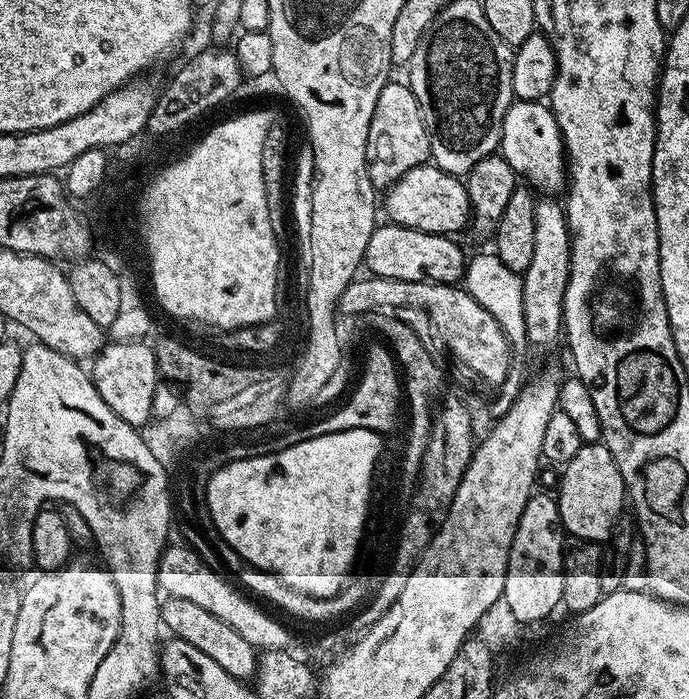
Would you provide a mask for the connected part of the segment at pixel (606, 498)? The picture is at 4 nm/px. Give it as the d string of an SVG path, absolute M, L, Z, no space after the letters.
M586 442L570 458L570 462L563 465L560 476L560 521L564 524L564 531L569 537L577 540L591 540L593 542L607 541L612 535L612 527L616 519L622 515L626 508L626 489L624 479L610 454L610 450L602 442Z

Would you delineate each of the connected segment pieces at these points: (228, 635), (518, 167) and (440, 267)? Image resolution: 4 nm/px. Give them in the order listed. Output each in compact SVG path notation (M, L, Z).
M168 596L162 603L160 619L163 627L167 631L169 628L172 631L169 633L175 639L190 642L190 646L202 650L202 654L214 658L214 662L218 662L218 666L222 666L222 670L226 670L226 674L230 674L234 679L248 682L255 677L258 649L246 642L237 630L228 626L221 618L216 618L194 602Z
M516 100L506 110L506 118L502 122L502 138L500 139L499 155L503 156L506 162L516 172L517 177L524 176L529 185L540 194L556 194L556 191L563 189L566 184L566 153L564 151L564 139L560 133L558 122L554 118L551 107L539 100Z
M391 222L377 227L370 238L370 246L366 246L366 268L373 276L386 278L402 278L403 280L423 280L434 284L456 284L463 277L466 265L466 253L455 244L455 239L439 232L419 232L413 228L404 228Z

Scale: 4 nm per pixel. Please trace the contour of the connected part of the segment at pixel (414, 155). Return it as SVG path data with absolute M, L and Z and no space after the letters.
M390 82L378 94L378 106L374 106L374 118L368 131L368 173L377 190L387 190L406 173L430 160L430 142L422 114L414 94L407 83Z

